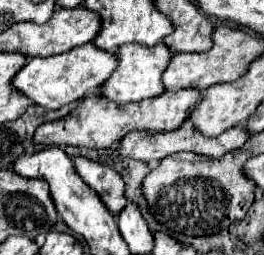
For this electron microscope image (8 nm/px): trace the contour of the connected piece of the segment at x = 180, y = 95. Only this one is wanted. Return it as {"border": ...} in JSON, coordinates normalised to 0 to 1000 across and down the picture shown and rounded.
{"border":[[[701,345],[678,361],[625,361],[595,384],[557,384],[534,400],[496,400],[489,416],[451,416],[398,376],[345,376],[307,392],[307,408],[246,463],[208,478],[170,478],[133,518],[133,557],[170,573],[322,573],[322,580],[420,580],[496,510],[557,518],[640,518],[678,502],[723,447],[731,416],[761,392],[761,353]]]}

